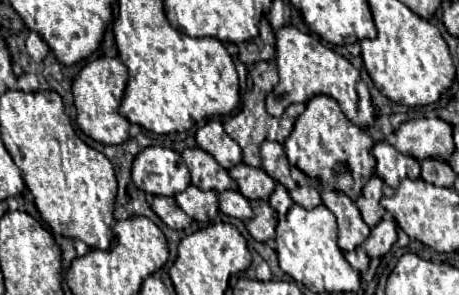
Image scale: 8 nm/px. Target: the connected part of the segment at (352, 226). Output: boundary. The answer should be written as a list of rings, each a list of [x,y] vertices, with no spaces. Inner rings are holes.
[[[321,192],[323,204],[337,216],[337,224],[339,224],[339,248],[343,252],[355,250],[357,246],[361,246],[365,242],[365,238],[369,236],[369,226],[363,222],[359,208],[355,206],[355,202],[339,192]]]

